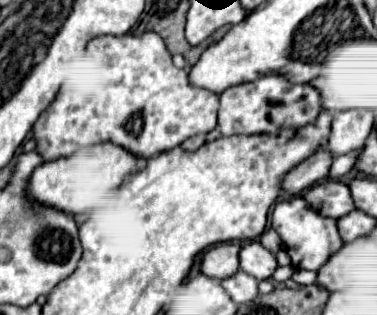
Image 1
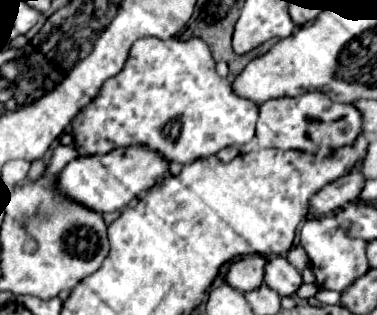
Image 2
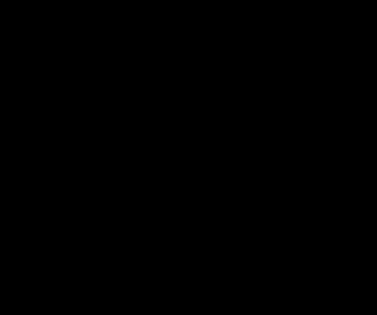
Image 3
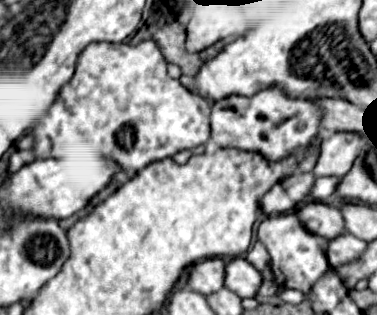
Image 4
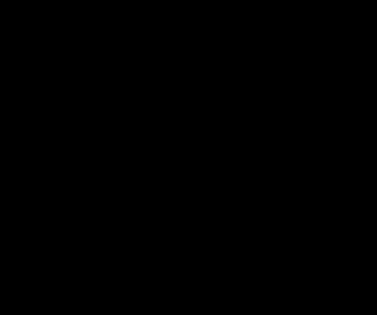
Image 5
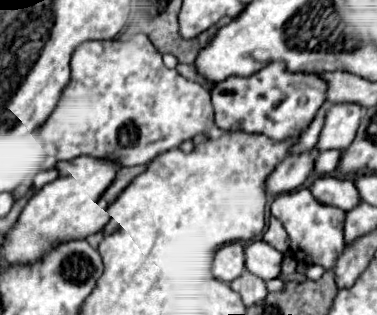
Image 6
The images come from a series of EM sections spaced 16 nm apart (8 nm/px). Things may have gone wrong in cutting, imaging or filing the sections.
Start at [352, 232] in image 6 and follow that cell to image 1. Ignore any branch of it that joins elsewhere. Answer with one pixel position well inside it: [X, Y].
[356, 224]

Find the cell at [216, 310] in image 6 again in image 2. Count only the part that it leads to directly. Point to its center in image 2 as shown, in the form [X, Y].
[227, 310]

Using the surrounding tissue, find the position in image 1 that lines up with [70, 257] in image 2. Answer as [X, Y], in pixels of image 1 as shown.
[45, 262]

